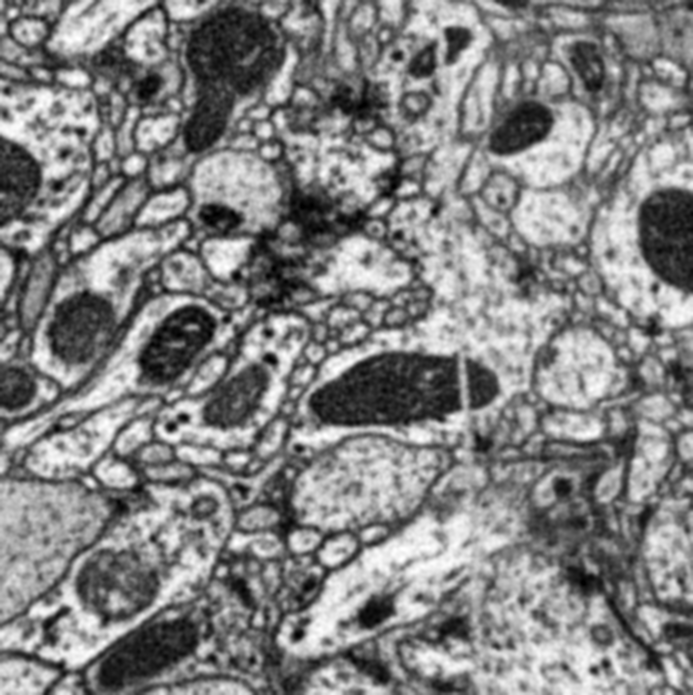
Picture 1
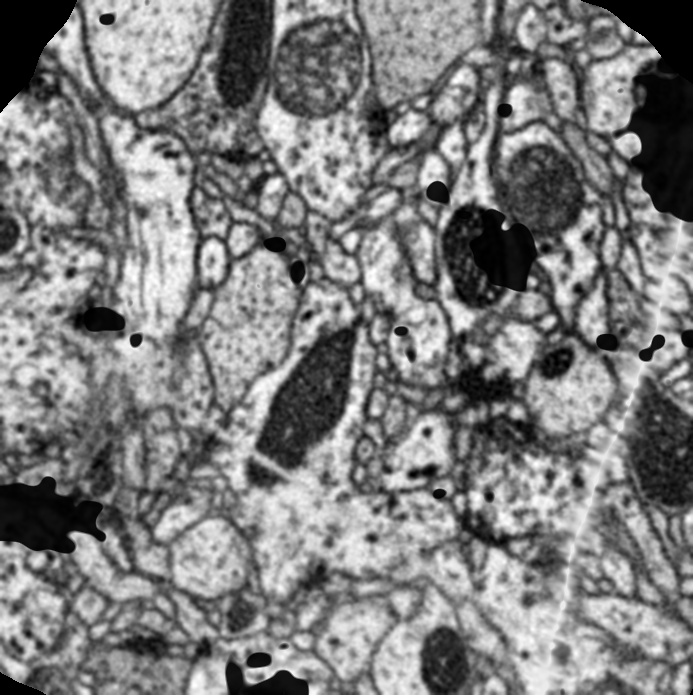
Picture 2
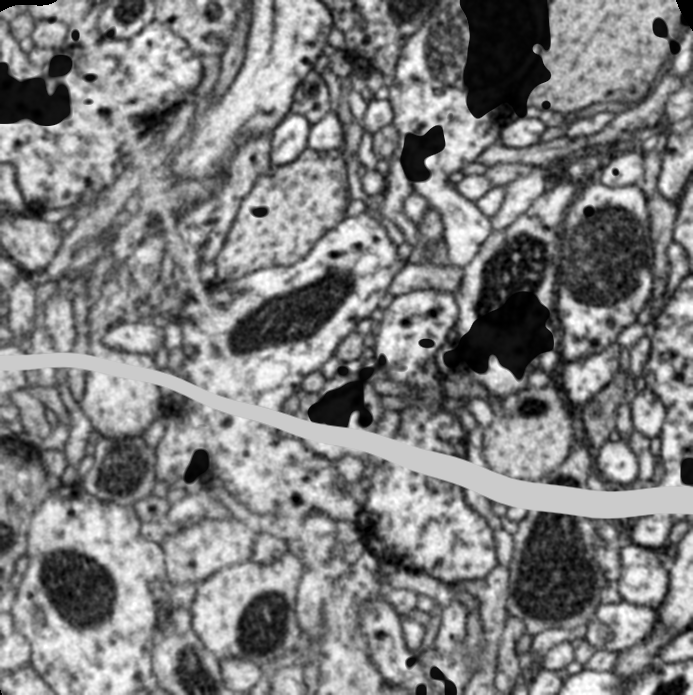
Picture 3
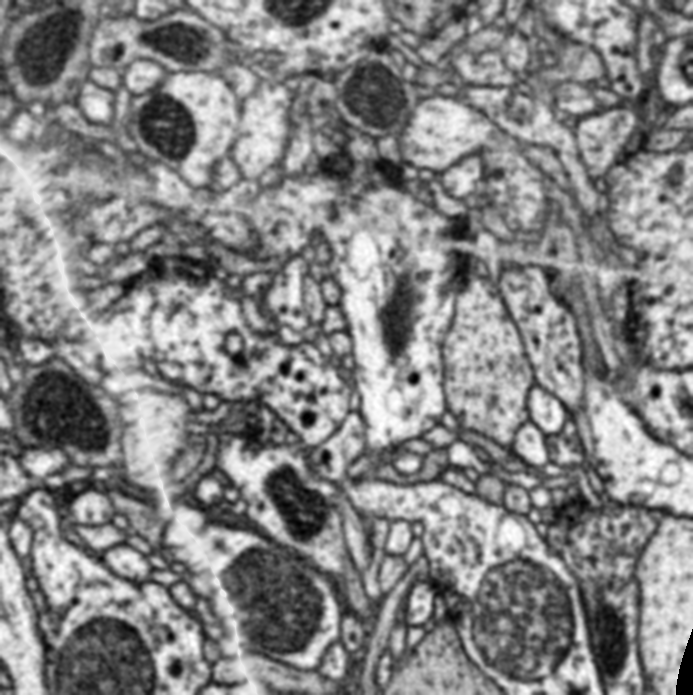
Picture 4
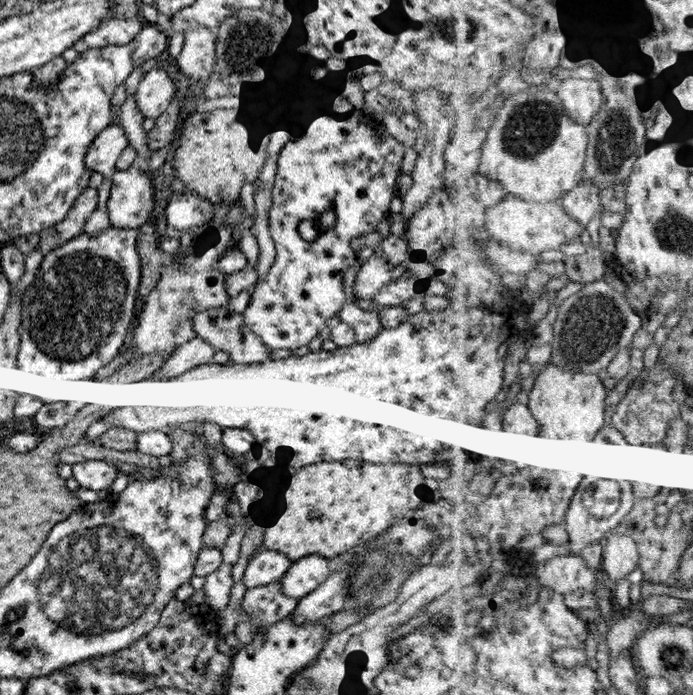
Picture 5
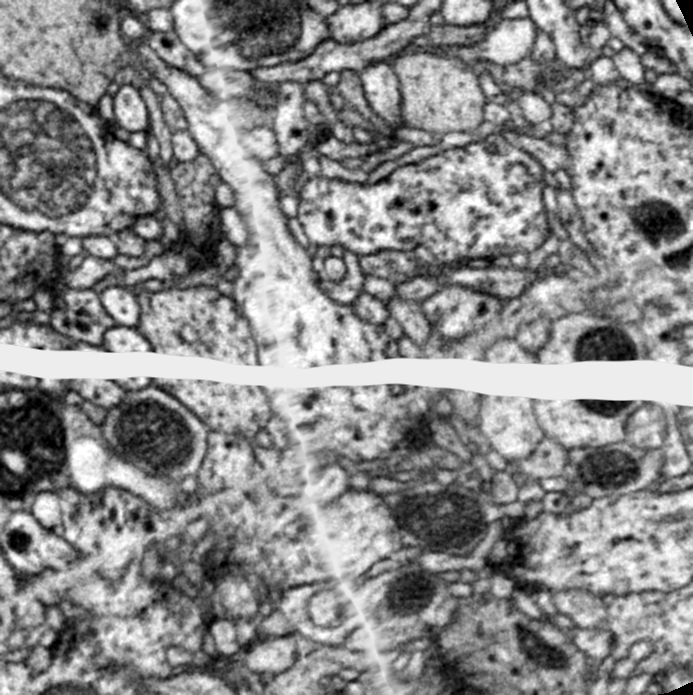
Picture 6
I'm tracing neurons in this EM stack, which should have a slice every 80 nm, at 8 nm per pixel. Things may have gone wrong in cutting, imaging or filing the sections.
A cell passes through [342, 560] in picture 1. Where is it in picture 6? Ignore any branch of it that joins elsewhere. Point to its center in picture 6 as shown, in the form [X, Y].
[126, 343]

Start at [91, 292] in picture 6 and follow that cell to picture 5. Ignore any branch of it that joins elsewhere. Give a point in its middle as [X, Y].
[267, 604]

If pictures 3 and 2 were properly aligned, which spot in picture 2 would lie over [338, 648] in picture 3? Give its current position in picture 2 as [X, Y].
[521, 641]

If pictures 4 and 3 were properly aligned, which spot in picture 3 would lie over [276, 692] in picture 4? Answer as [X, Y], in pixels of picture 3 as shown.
[676, 197]

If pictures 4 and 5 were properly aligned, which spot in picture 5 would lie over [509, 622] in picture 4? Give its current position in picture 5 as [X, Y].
[94, 567]

